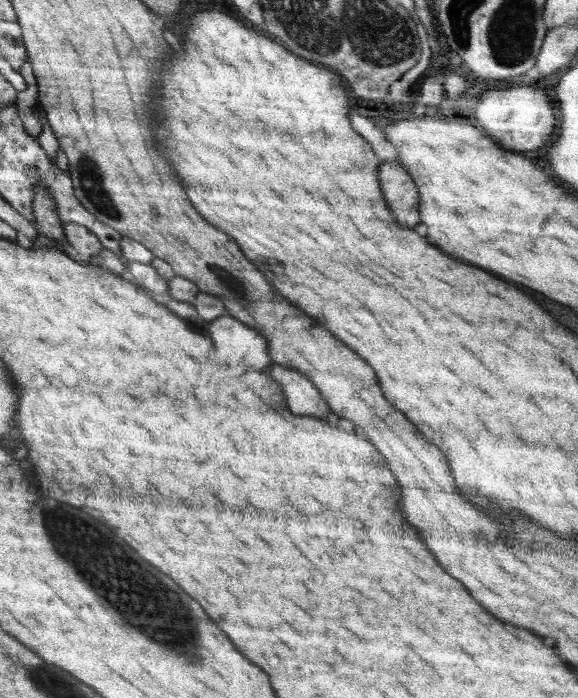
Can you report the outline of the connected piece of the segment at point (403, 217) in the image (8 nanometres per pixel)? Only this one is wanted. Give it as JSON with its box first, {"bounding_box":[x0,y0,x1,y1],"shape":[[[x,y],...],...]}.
{"bounding_box":[380,162,418,228],"shape":[[[386,162],[380,166],[380,190],[388,208],[402,228],[414,228],[418,224],[416,212],[416,188],[406,172],[396,162]]]}

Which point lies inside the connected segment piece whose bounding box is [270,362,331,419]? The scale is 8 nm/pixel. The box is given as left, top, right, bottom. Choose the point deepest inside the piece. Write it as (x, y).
(304, 399)

